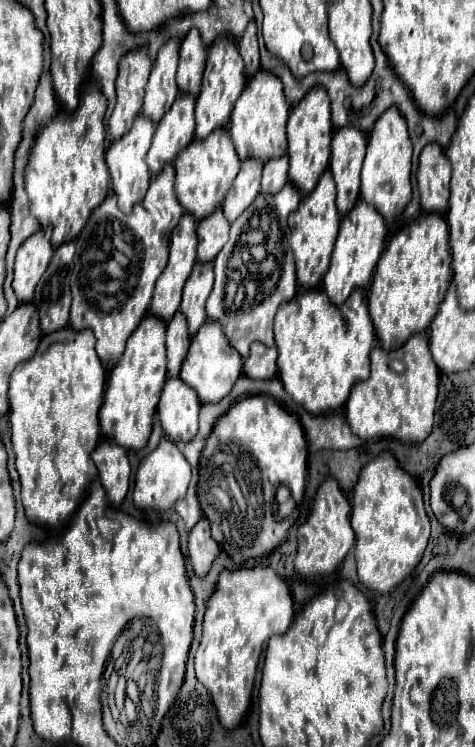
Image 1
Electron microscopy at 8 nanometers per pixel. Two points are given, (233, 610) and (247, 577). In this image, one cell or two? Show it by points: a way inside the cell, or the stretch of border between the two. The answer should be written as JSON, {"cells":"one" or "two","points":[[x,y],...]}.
{"cells":"one","points":[[238,595]]}

